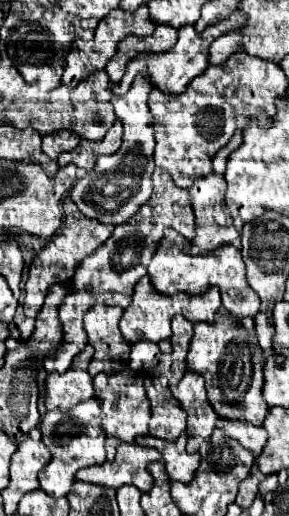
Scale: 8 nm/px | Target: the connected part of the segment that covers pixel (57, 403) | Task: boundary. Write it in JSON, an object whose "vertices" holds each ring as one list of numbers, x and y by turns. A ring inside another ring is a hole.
{"vertices":[[85,345,85,351,73,359,69,371,63,375,49,375,47,379,47,409,67,411,73,405,93,399,93,377,87,373,89,359,93,357,93,347]]}

